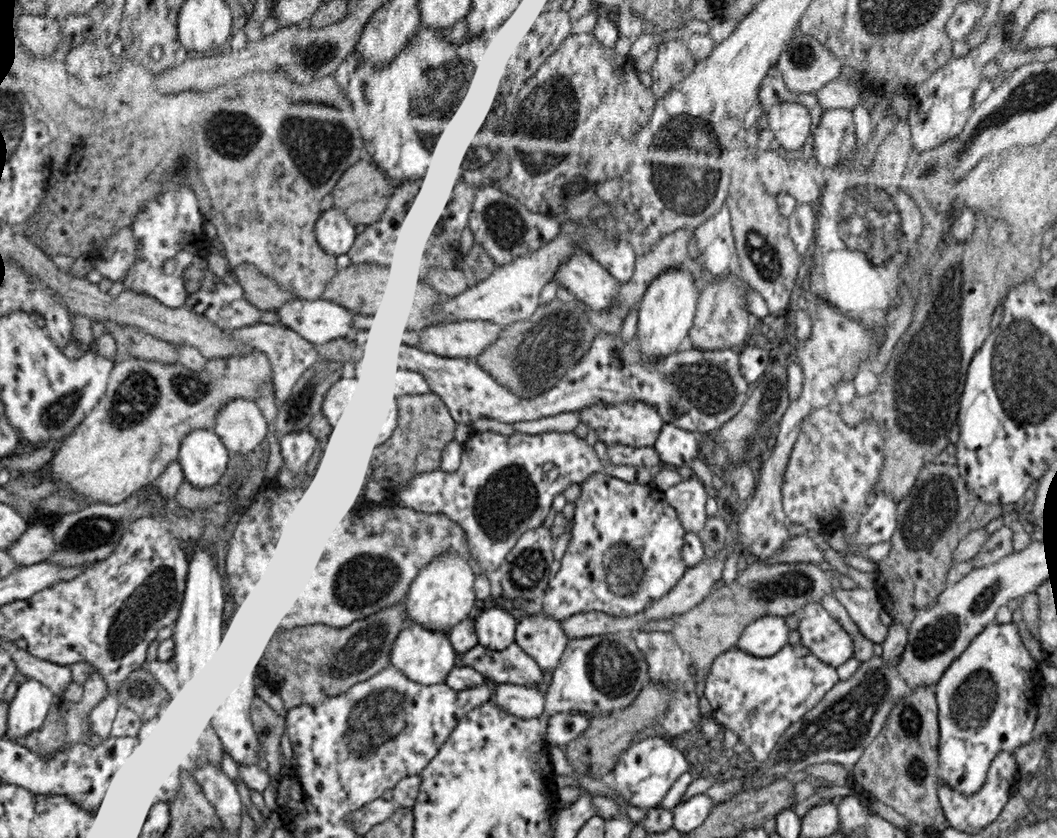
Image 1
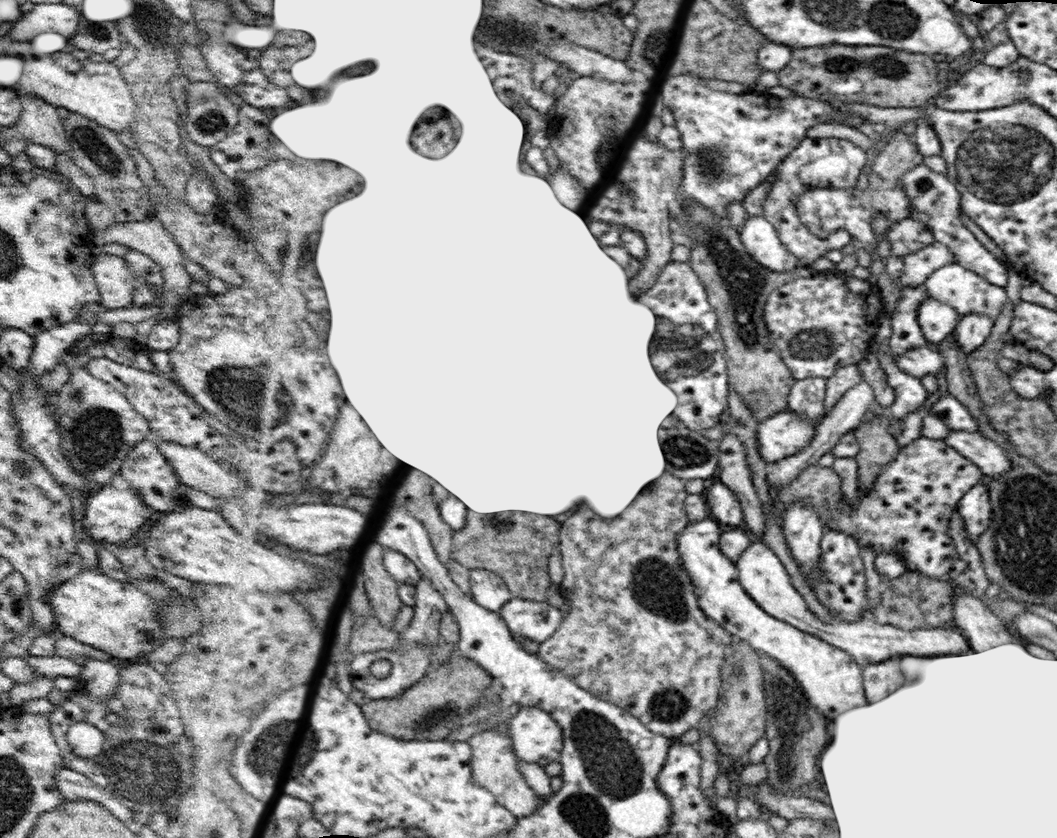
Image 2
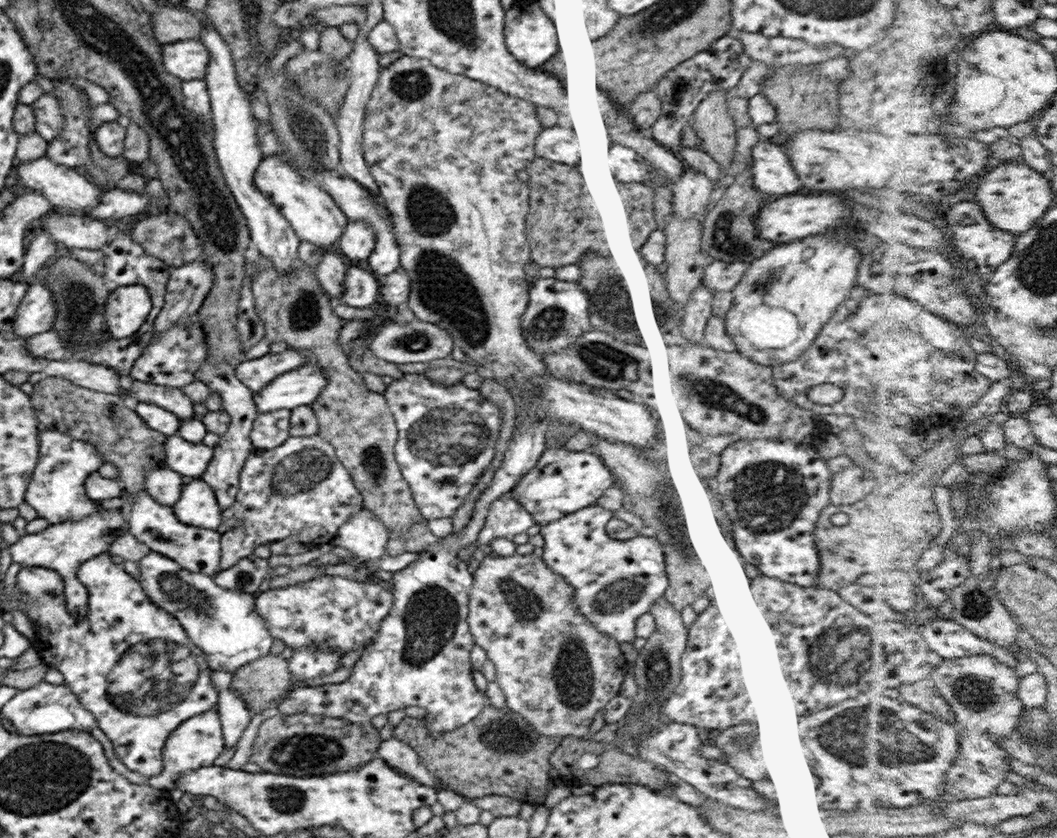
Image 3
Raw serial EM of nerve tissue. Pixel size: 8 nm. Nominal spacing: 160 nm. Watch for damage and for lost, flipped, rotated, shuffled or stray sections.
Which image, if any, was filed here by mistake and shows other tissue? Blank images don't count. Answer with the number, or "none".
none

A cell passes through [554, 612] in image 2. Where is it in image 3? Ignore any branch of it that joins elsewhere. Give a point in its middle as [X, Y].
[558, 144]

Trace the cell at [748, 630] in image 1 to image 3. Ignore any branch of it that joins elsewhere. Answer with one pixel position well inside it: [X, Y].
[366, 536]

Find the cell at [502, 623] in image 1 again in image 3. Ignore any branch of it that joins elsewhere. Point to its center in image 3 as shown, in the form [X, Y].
[361, 290]

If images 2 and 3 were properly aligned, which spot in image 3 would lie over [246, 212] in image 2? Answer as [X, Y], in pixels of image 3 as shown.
[934, 509]

